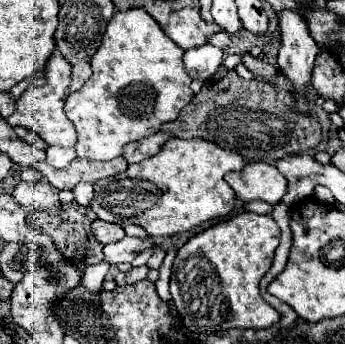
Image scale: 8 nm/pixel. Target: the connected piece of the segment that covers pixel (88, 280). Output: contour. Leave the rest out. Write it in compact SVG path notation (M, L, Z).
M104 261L98 263L98 265L88 265L88 267L84 269L82 285L84 285L86 289L90 289L90 293L98 293L98 291L102 289L102 281L104 281L108 269L110 269L110 265L104 263Z

